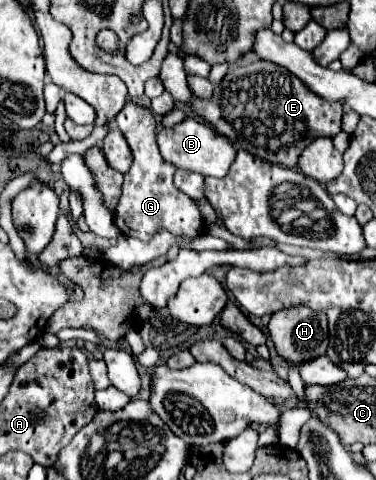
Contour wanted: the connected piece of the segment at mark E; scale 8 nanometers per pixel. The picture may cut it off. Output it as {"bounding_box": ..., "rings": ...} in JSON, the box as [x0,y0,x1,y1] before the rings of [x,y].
{"bounding_box":[191,61,343,169],"rings":[[[253,61],[233,67],[215,87],[211,99],[195,99],[191,109],[225,135],[235,149],[293,169],[311,141],[317,137],[335,137],[341,131],[343,105],[343,101],[321,99],[299,77],[275,63]]]}

